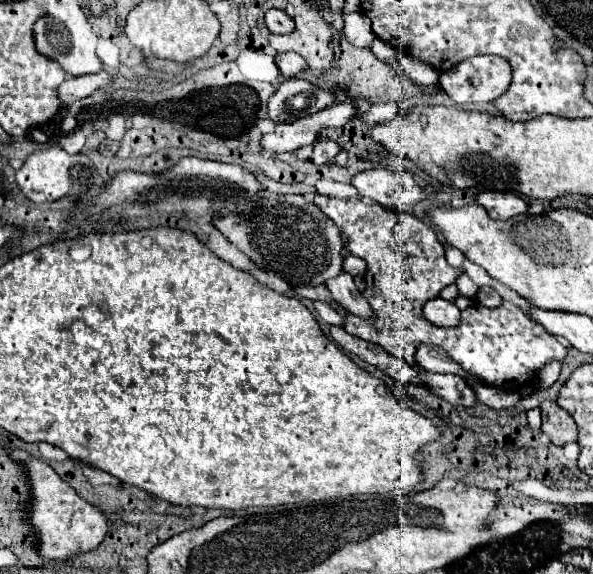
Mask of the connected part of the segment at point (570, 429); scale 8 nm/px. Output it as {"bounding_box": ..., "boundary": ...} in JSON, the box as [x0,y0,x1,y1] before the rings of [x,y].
{"bounding_box":[541,400,577,446],"boundary":[[[545,400],[541,404],[541,414],[543,414],[543,426],[541,432],[549,436],[549,440],[555,446],[565,446],[567,442],[575,442],[577,440],[577,426],[573,422],[573,418],[569,416],[569,412],[565,412],[563,408],[559,408],[555,402]]]}

